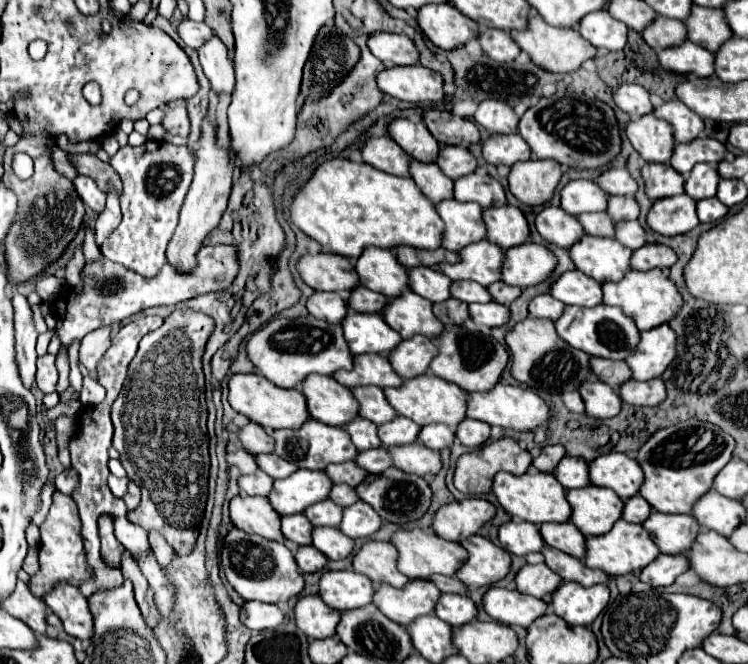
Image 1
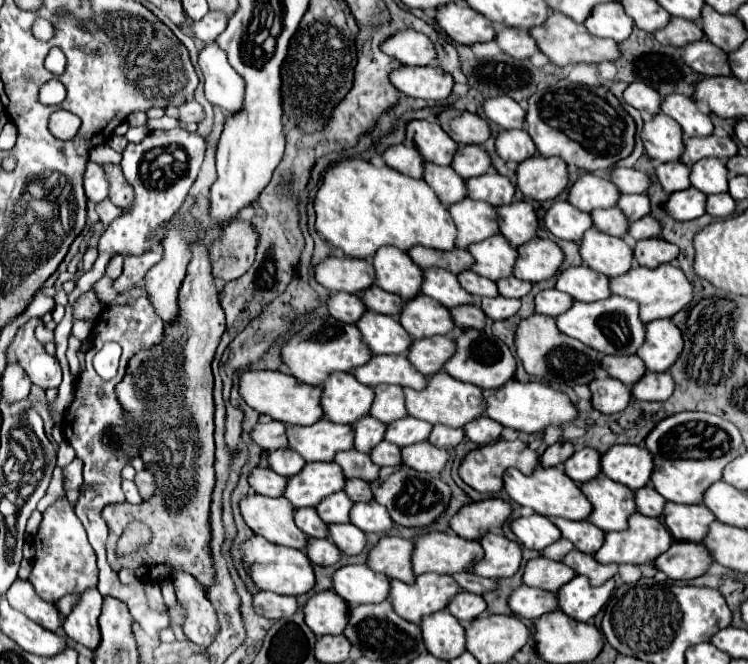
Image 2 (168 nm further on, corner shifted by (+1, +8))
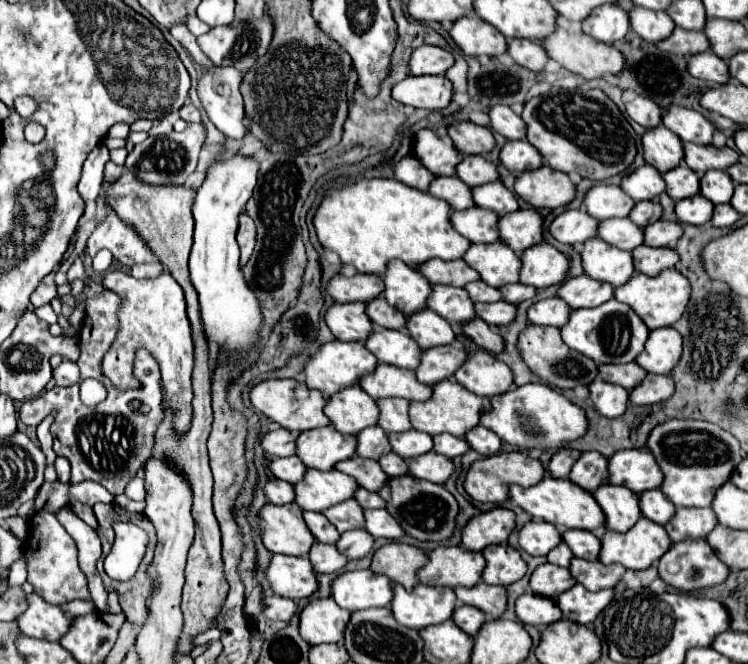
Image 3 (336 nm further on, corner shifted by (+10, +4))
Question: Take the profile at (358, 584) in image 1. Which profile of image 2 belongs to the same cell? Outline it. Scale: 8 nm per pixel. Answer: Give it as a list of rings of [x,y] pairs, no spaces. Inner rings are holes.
[[[345,565],[333,573],[333,591],[351,607],[381,603],[389,595],[389,579],[367,565]]]

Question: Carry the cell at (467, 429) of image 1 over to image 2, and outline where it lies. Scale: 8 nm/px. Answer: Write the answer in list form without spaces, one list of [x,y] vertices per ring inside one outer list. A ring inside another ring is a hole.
[[[485,415],[477,417],[473,423],[469,423],[467,427],[463,427],[465,437],[471,439],[473,443],[477,443],[477,445],[487,445],[487,443],[497,441],[499,435],[501,435],[501,429],[503,429],[501,423],[491,421],[491,419],[485,417]]]

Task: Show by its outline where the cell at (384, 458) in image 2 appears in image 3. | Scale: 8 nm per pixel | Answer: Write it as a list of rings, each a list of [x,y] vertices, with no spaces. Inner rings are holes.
[[[388,453],[388,455],[380,457],[378,463],[384,469],[384,473],[388,473],[388,477],[398,477],[398,475],[408,473],[408,463],[396,453]]]

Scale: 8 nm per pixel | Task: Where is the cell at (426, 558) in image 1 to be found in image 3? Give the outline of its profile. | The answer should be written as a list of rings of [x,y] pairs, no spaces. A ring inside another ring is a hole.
[[[438,547],[432,553],[428,553],[430,561],[426,567],[418,571],[420,583],[424,585],[440,585],[440,587],[472,587],[480,581],[480,571],[484,571],[484,557],[482,553],[468,551],[464,547]]]

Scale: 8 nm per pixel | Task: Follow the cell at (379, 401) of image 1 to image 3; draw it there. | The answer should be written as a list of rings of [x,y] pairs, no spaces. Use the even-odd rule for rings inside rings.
[[[390,397],[390,399],[380,399],[380,401],[378,401],[378,407],[380,407],[378,425],[380,425],[386,433],[402,433],[402,431],[412,429],[410,419],[408,419],[410,401]]]

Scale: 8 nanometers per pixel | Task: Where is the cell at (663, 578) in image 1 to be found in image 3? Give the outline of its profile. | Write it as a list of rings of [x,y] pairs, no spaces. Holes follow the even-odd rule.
[[[696,539],[696,541],[672,543],[672,547],[658,561],[658,573],[660,573],[660,579],[664,579],[670,587],[682,593],[692,593],[698,589],[706,589],[706,587],[724,583],[730,569],[716,557],[716,553],[706,543],[706,539]]]

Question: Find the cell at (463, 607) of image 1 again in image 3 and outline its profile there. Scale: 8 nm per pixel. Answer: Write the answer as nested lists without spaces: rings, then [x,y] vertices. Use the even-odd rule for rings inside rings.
[[[462,605],[454,611],[452,615],[452,621],[462,629],[466,631],[468,635],[476,635],[480,631],[480,625],[484,625],[484,613],[480,609],[472,609],[468,605]]]

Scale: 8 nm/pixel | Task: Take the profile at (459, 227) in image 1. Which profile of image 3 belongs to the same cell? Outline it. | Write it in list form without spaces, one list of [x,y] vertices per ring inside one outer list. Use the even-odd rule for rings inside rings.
[[[464,209],[452,213],[452,225],[454,229],[470,239],[472,243],[494,243],[498,241],[498,215],[490,209]]]

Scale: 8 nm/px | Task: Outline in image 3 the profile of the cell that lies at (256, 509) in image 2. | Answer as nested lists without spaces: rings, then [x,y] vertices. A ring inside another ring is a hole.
[[[296,503],[282,507],[266,505],[260,513],[262,539],[268,551],[282,555],[300,555],[308,557],[314,537],[304,525],[302,509]]]

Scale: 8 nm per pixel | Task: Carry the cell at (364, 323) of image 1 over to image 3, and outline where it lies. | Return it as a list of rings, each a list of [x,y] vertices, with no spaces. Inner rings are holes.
[[[376,327],[366,341],[366,347],[376,355],[380,363],[388,363],[404,369],[416,369],[420,365],[422,349],[404,331]]]

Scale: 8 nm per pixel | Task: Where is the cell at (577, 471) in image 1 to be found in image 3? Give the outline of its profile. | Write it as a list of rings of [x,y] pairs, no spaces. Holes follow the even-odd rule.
[[[596,451],[582,453],[582,457],[572,467],[570,479],[588,491],[598,489],[600,485],[608,483],[608,459]]]

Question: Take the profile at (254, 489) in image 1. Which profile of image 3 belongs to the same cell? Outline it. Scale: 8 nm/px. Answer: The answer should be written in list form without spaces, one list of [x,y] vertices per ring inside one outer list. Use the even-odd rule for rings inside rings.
[[[272,477],[266,483],[264,491],[266,491],[266,497],[272,505],[286,505],[286,503],[294,501],[294,487],[290,487],[290,483],[280,481],[276,477]]]

